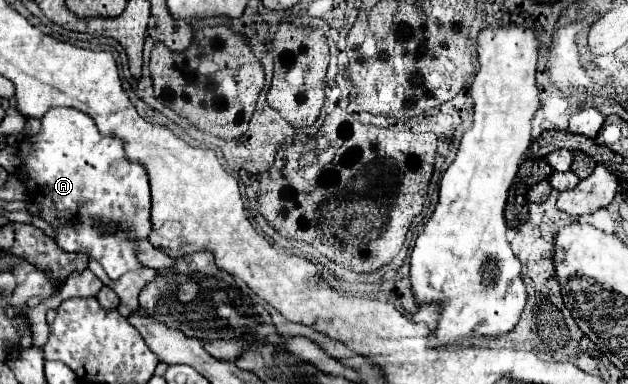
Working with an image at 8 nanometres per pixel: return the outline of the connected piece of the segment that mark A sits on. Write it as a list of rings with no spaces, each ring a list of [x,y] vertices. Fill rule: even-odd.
[[[53,108],[41,118],[39,134],[25,138],[17,148],[23,166],[21,180],[27,184],[29,198],[41,206],[41,218],[57,230],[55,242],[63,250],[83,252],[95,258],[105,268],[111,280],[119,280],[125,272],[141,266],[135,258],[135,240],[147,238],[147,234],[151,232],[149,174],[143,164],[133,162],[125,156],[125,144],[121,138],[99,134],[93,118],[75,108]],[[83,212],[87,212],[87,228],[77,228],[81,224]],[[111,220],[119,222],[119,232],[115,234],[107,234],[105,230],[105,224]]]

